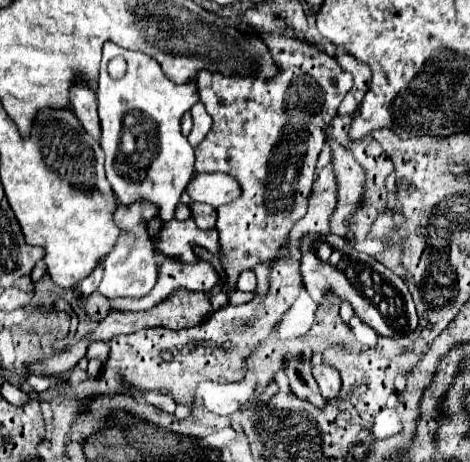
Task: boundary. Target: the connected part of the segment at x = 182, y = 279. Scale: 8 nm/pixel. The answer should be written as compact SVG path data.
M164 259L160 267L160 277L154 289L140 299L112 299L110 305L114 311L146 311L160 301L164 301L178 287L188 287L192 291L208 293L219 282L219 275L214 267L200 259L200 263L176 263L172 259Z

